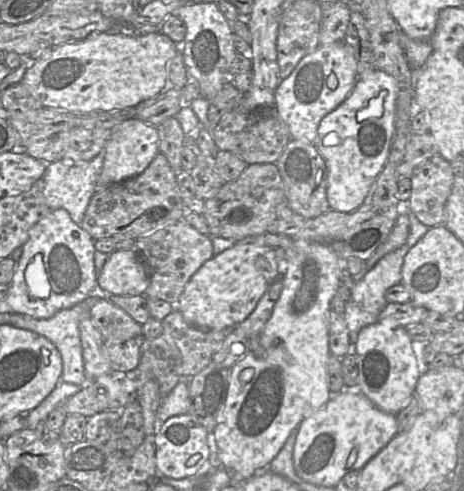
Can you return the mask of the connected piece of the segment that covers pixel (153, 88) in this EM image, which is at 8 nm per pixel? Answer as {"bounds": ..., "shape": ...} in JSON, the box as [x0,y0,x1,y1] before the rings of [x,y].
{"bounds":[21,27,179,113],"shape":[[[133,27],[117,29],[114,32],[93,32],[83,40],[49,49],[27,70],[21,82],[43,107],[60,107],[74,113],[136,108],[140,103],[158,96],[169,85],[169,65],[179,51],[179,45],[160,31],[135,36]]]}

